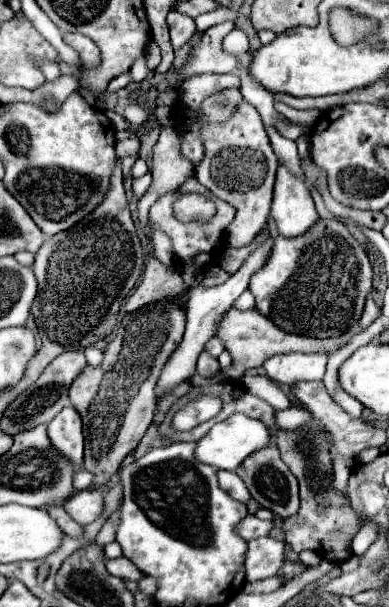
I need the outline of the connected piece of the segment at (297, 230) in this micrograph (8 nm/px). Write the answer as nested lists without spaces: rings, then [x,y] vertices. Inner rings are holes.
[[[282,162],[276,174],[270,216],[276,220],[282,236],[300,236],[318,220],[308,184],[292,174]]]

